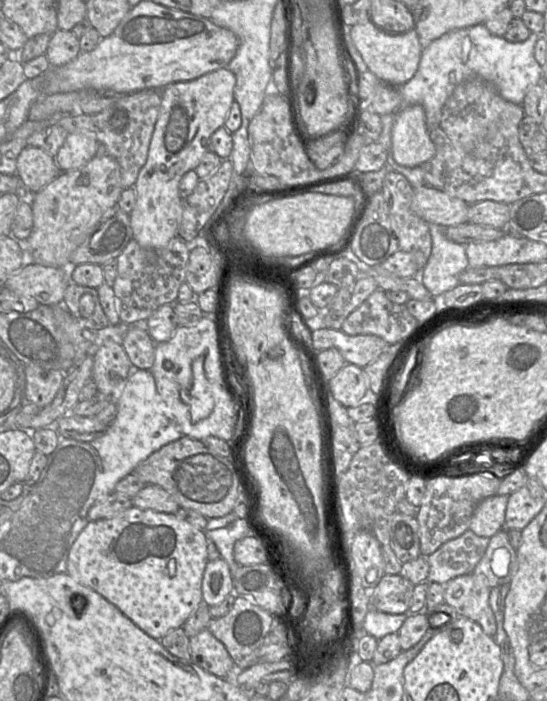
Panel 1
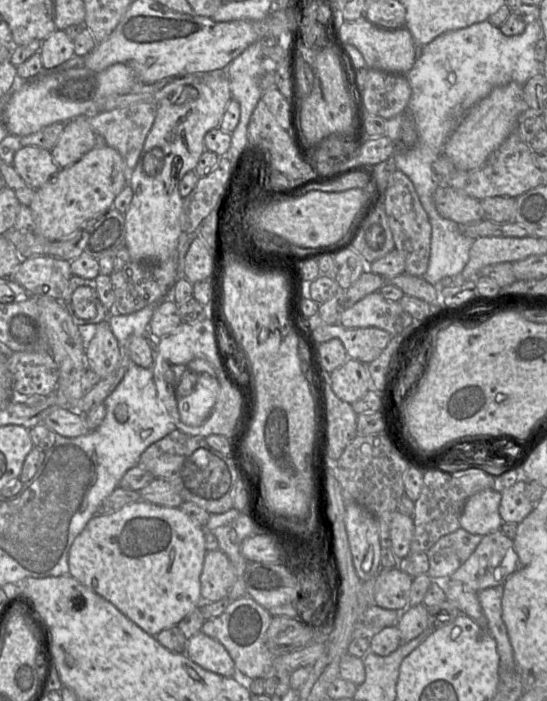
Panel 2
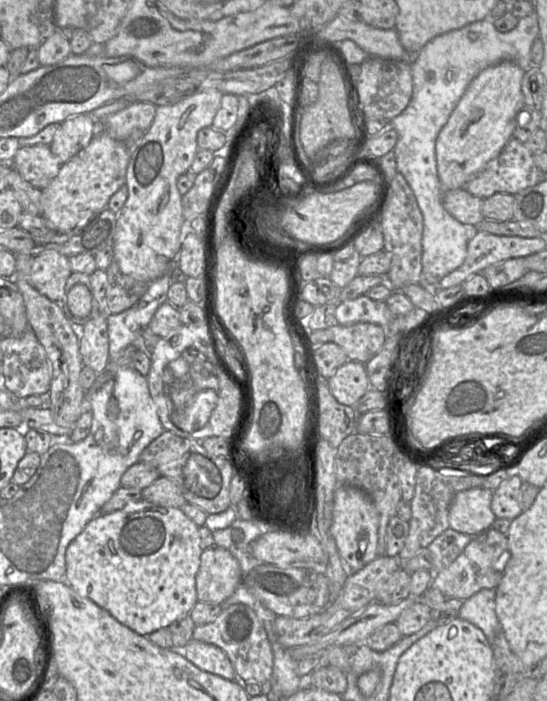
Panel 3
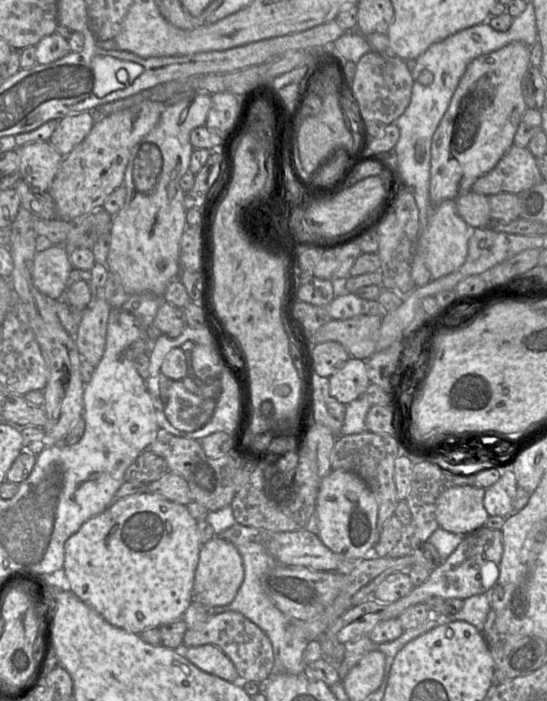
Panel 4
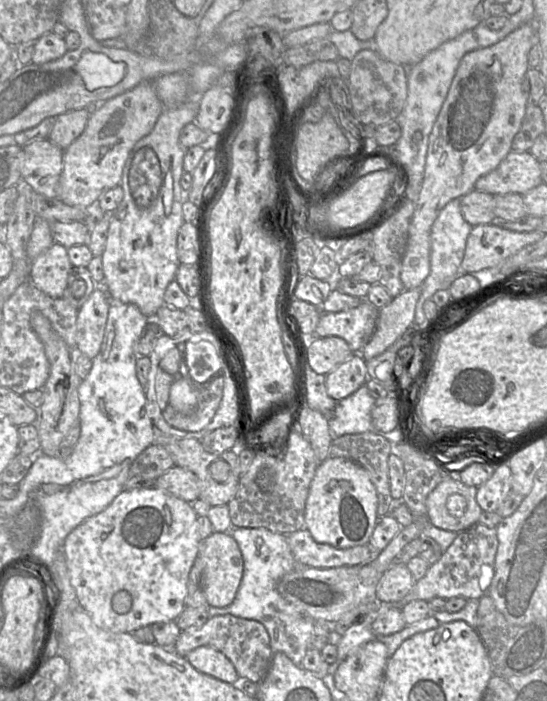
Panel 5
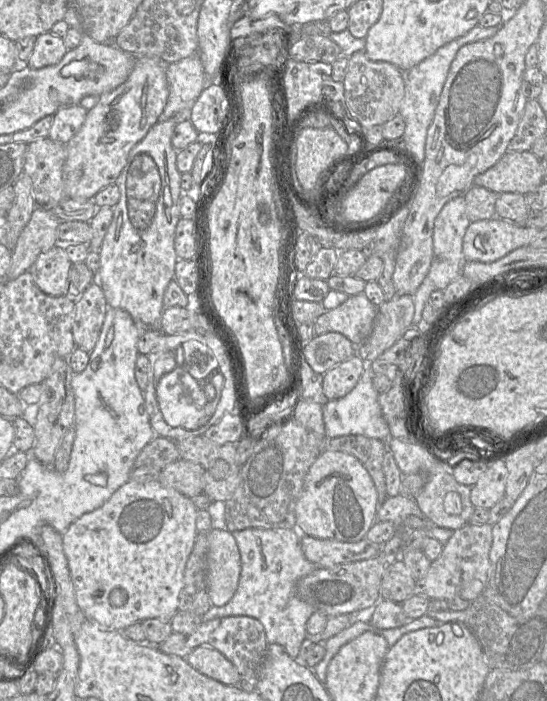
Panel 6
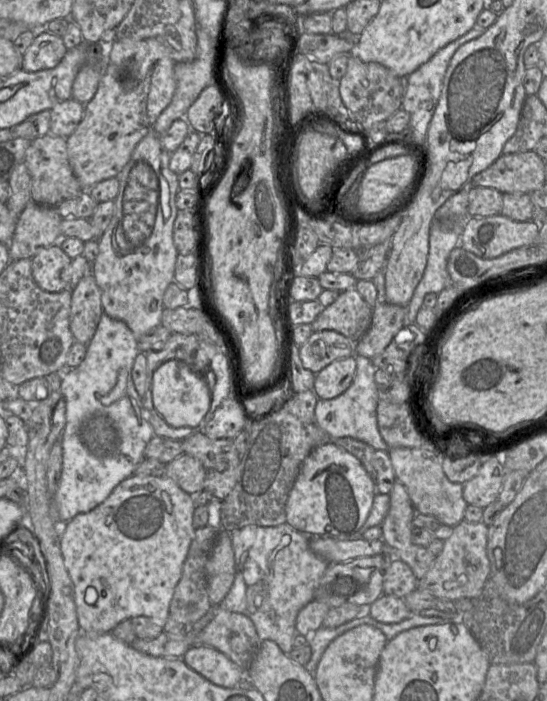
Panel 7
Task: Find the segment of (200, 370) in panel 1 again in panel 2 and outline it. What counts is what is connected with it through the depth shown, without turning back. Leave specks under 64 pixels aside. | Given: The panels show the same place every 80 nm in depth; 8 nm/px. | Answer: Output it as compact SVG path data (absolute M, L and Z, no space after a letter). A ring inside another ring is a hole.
M196 373L197 382L192 392L178 395L177 406L181 421L191 427L200 426L210 416L219 393L216 377L207 373Z

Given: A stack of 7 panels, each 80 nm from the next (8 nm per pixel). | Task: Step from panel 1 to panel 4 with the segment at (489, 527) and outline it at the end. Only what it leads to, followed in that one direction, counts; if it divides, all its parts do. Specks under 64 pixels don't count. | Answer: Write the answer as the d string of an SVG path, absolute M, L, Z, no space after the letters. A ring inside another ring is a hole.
M462 485L443 491L436 500L435 516L439 526L460 535L485 526L490 516L483 505L485 490Z

